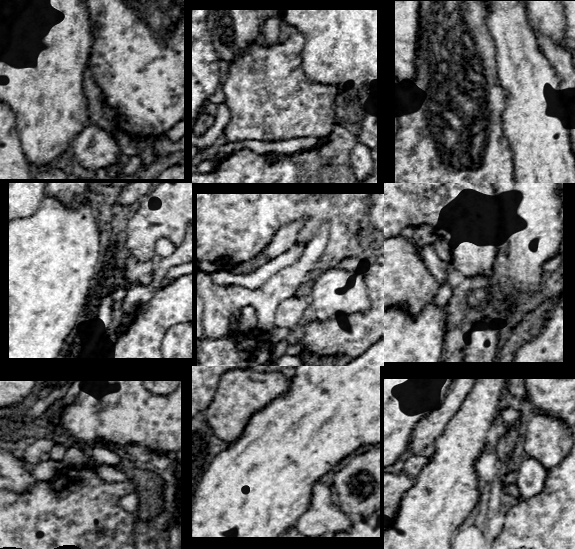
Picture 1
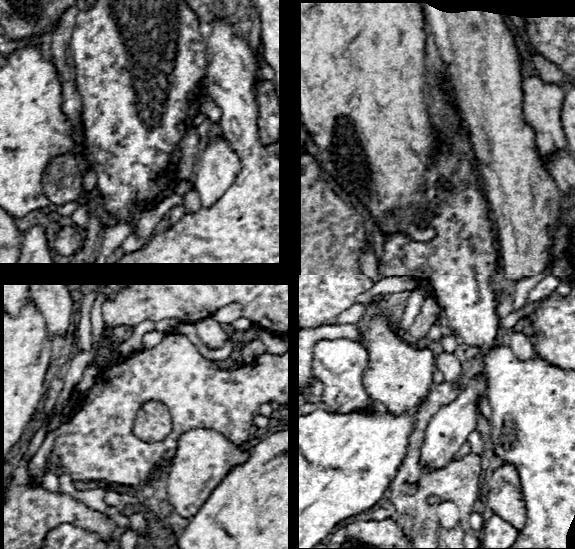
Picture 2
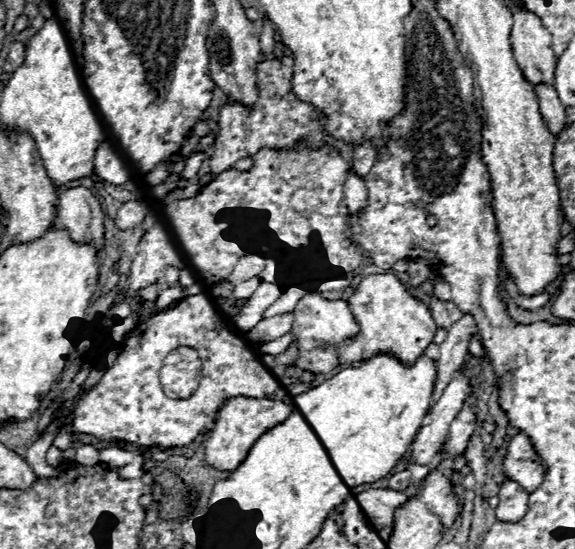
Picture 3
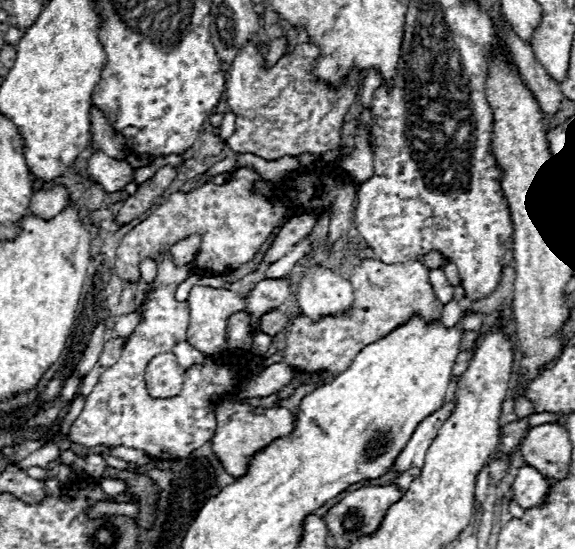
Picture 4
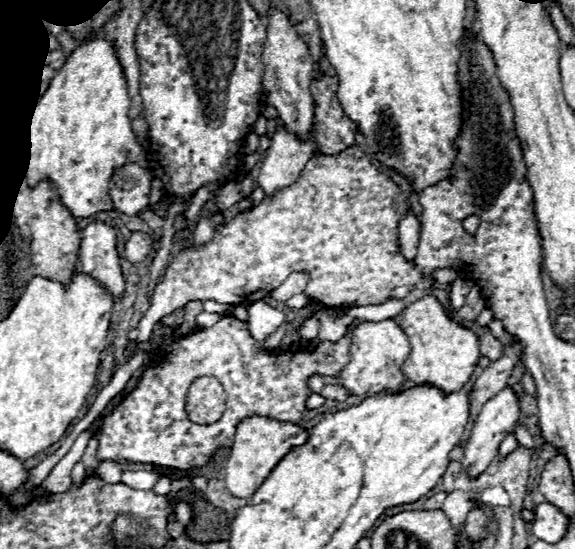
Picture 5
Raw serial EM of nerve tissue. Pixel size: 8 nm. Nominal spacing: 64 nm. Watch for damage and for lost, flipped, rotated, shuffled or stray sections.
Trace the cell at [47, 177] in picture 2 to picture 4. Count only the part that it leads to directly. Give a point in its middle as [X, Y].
[113, 175]

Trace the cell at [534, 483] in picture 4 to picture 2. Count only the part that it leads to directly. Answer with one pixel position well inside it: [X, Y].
[498, 537]

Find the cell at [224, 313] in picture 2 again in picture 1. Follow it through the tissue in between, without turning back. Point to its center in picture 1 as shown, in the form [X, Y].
[284, 241]

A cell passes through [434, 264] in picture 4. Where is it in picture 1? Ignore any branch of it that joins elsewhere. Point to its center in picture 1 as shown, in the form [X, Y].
[423, 235]

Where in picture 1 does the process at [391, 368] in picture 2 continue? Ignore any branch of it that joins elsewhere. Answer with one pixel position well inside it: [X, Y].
[386, 272]

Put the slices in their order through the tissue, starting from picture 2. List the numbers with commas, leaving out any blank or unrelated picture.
2, 5, 3, 1, 4

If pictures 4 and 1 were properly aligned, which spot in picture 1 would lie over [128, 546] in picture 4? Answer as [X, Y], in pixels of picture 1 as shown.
[124, 540]

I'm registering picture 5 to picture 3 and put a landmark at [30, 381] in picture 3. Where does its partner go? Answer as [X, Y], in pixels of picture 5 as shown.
[56, 401]

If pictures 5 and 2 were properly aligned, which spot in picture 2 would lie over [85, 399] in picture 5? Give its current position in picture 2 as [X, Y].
[31, 416]

